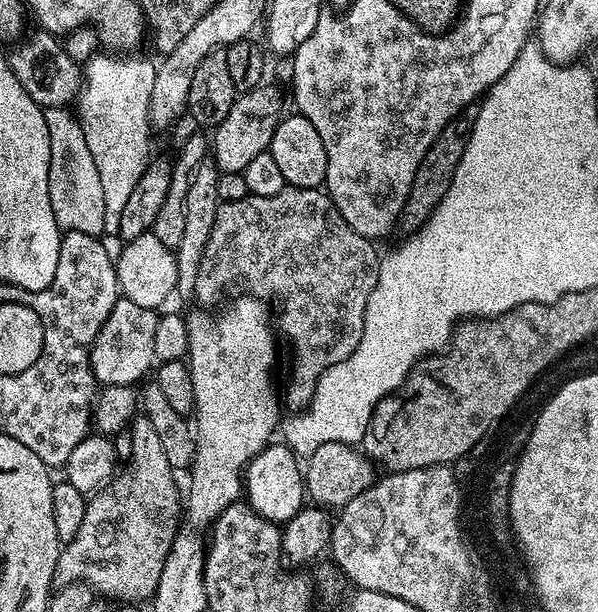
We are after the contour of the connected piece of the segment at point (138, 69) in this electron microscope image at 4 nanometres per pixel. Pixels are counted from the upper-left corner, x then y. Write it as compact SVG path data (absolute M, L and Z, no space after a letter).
M99 51L90 58L89 61L85 62L84 68L82 69L82 89L77 95L76 116L80 127L84 131L84 140L88 143L88 151L92 155L92 160L96 162L96 171L100 171L100 184L102 190L104 190L104 227L102 233L108 235L117 234L118 228L120 227L120 211L124 211L124 206L128 203L128 198L132 195L132 191L136 187L136 183L140 179L140 175L145 172L148 160L151 158L150 154L150 133L152 134L152 126L150 124L150 112L148 111L148 103L152 99L152 83L156 79L156 65L152 60L145 61L142 57L134 57L138 55L115 55L110 51Z

